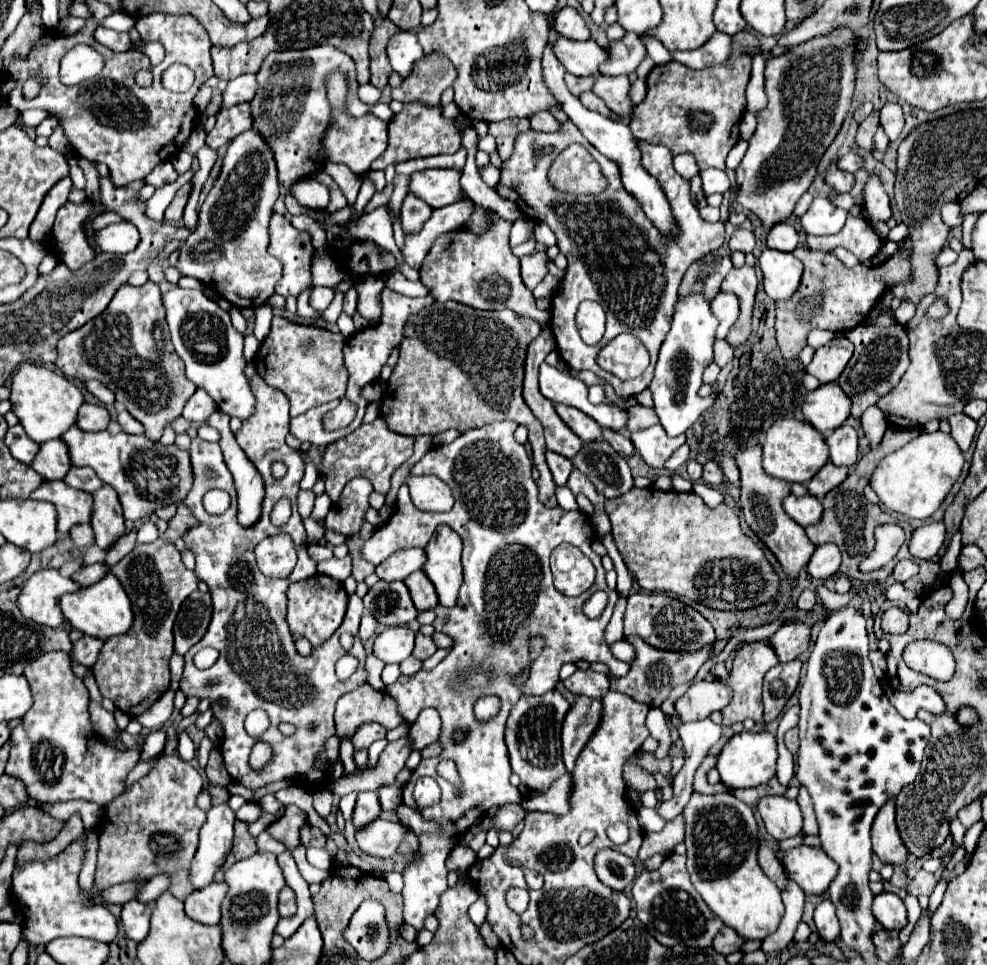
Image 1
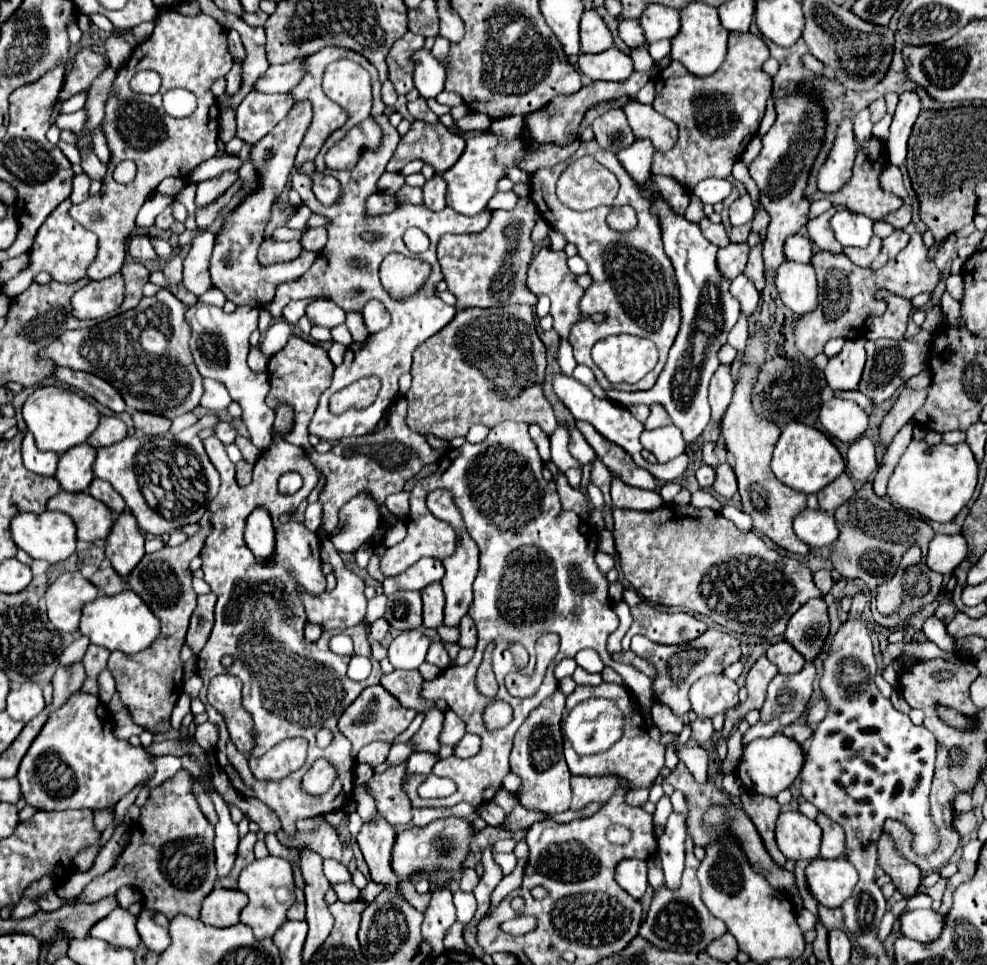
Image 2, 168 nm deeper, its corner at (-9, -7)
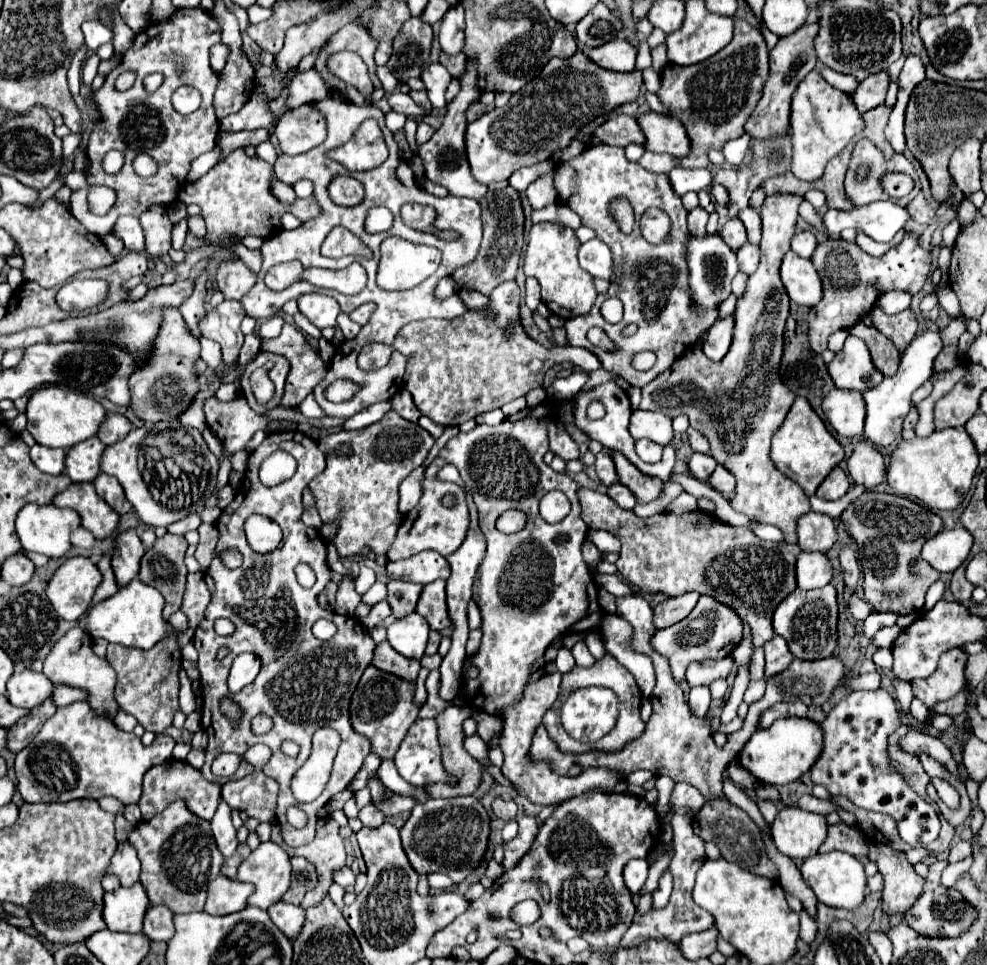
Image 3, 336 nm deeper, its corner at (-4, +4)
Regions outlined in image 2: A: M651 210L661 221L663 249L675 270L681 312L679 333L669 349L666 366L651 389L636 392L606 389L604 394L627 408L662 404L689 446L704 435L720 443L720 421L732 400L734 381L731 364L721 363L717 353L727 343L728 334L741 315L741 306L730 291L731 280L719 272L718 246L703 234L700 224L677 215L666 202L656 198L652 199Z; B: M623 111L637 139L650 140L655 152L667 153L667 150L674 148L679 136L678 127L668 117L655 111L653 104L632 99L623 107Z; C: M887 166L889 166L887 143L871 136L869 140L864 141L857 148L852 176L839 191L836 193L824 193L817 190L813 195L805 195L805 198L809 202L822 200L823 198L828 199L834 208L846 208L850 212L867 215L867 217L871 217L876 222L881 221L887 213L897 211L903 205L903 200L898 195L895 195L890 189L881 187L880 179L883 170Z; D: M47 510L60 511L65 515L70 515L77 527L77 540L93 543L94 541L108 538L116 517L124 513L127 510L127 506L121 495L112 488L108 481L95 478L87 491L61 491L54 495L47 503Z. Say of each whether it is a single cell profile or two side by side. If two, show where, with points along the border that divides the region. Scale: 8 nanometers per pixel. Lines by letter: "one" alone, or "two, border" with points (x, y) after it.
A: two, border (721, 363), (713, 372), (708, 383), (710, 421), (705, 434)
B: one
C: one
D: two, border (86, 492), (101, 500), (116, 516)

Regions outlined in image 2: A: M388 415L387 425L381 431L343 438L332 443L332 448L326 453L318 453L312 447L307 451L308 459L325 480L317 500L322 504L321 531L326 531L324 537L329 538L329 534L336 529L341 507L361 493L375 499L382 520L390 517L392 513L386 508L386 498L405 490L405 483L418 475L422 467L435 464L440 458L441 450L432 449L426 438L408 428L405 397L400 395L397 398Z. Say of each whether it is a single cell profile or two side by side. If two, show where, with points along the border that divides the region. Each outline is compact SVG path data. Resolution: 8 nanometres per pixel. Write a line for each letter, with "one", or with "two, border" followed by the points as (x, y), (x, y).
A: one

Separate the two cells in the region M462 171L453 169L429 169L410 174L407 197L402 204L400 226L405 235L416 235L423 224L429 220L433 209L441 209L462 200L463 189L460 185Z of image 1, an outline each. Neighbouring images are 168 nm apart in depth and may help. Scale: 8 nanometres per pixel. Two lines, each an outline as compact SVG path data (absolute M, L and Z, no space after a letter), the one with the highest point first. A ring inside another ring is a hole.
M429 169L410 174L407 193L416 195L432 209L441 209L462 200L460 185L462 171Z
M407 193L402 204L400 226L405 235L416 235L429 220L433 209L416 195Z

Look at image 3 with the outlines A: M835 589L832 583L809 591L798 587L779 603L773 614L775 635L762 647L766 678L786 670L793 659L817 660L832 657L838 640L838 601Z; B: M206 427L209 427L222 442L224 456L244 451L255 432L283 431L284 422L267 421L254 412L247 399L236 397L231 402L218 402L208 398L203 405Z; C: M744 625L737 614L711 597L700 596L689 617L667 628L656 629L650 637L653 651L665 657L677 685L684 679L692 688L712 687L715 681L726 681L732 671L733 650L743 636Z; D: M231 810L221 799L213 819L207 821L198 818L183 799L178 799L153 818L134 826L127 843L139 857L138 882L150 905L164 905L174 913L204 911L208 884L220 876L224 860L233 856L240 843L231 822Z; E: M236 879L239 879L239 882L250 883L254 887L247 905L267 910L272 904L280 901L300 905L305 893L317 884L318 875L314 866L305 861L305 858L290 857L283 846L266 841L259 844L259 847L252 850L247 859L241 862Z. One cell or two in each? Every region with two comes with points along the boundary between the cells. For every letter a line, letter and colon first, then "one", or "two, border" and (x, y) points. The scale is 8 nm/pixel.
A: two, border (775, 635), (778, 634), (784, 639), (788, 650), (794, 658)
B: one
C: two, border (730, 656), (692, 662), (685, 670), (686, 678)
D: two, border (210, 821), (209, 825), (215, 845), (226, 858)
E: two, border (290, 857), (289, 887), (281, 897), (282, 900)

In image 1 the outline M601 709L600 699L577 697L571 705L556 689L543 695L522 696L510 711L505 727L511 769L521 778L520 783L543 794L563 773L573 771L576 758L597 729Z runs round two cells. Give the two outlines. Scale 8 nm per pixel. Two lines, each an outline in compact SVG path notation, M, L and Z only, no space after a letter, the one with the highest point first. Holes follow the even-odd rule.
M551 689L543 695L522 696L513 706L505 727L511 769L529 790L543 794L566 773L562 757L561 730L571 704L561 692Z
M577 697L574 705L562 722L562 757L566 773L573 771L576 758L579 757L587 741L593 735L600 722L602 704L600 699Z

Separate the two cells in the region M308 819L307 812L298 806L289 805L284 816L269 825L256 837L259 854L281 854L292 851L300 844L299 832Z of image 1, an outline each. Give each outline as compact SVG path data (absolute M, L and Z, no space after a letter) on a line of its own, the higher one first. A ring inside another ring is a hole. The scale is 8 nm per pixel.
M289 805L284 816L269 825L266 831L271 833L276 840L285 842L288 851L292 851L300 844L299 832L304 827L303 824L308 822L307 819L307 812L298 806Z
M263 831L256 837L256 843L259 854L273 853L275 855L288 851L285 842L281 842L273 838L271 833Z

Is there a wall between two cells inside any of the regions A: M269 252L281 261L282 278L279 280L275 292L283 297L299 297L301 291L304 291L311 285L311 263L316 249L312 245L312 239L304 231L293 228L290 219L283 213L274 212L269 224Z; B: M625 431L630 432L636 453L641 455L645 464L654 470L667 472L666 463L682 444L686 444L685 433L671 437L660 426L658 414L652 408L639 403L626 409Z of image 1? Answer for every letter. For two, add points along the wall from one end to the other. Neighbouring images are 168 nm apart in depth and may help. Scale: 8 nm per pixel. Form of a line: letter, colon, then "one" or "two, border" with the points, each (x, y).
A: one
B: two, border (658, 423), (642, 429), (636, 429), (630, 433)

